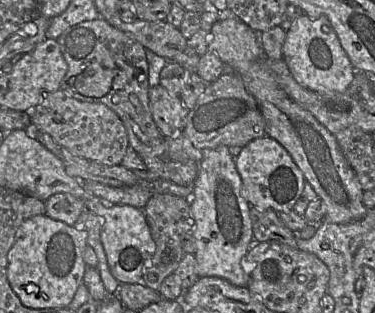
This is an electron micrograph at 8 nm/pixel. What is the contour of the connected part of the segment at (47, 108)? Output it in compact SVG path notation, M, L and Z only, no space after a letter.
M62 88L45 93L39 104L26 112L31 117L31 126L49 134L73 155L105 165L121 165L129 148L124 124L114 111L102 103L80 101L67 95Z

